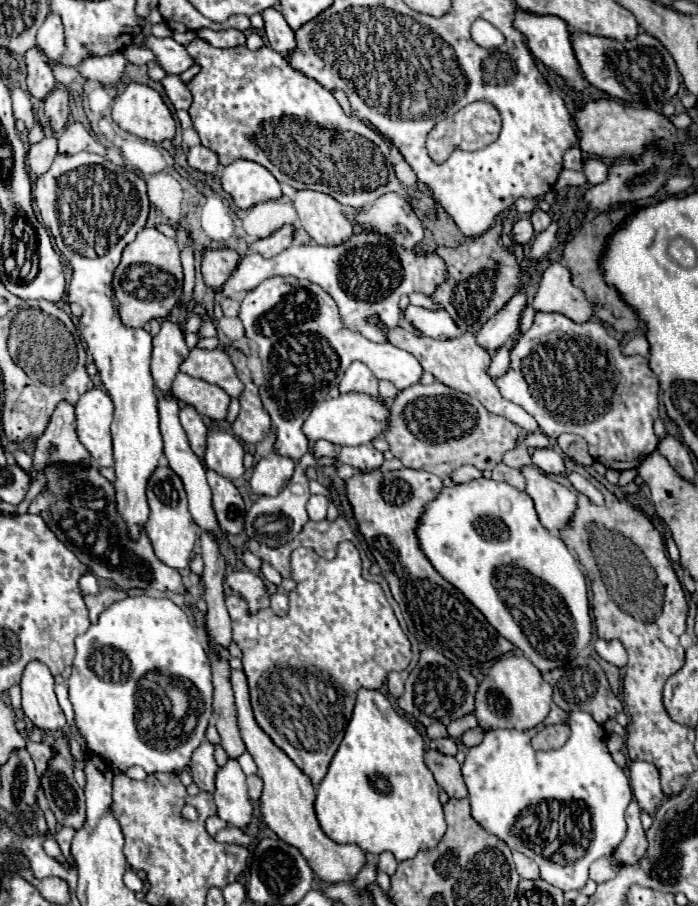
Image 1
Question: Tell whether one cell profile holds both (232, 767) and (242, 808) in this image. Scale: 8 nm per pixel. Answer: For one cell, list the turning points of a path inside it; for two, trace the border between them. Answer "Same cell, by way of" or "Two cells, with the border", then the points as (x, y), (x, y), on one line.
Same cell, by way of (241, 805)

